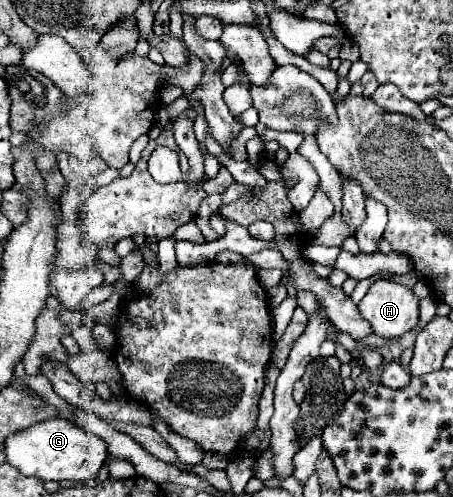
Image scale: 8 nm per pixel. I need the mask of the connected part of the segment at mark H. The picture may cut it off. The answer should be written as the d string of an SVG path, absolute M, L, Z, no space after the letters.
M380 279L370 285L368 293L364 299L358 303L358 311L362 319L366 319L372 327L372 331L380 337L392 339L392 337L402 337L406 331L414 329L418 325L418 297L404 285Z

